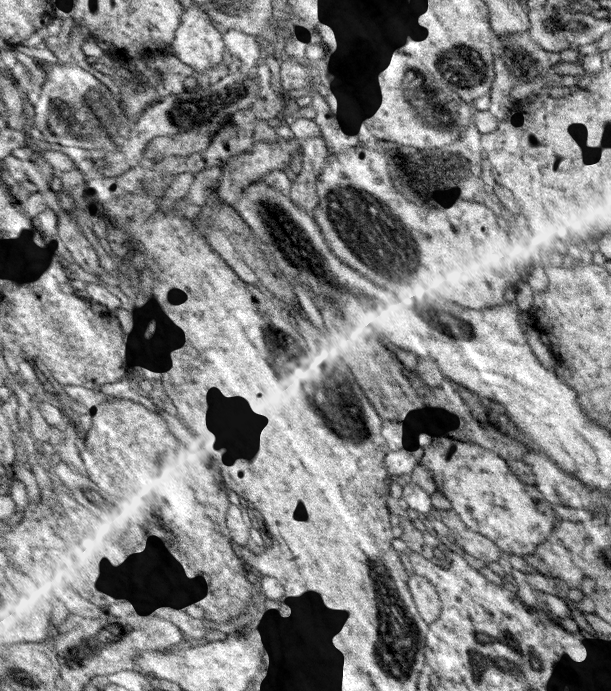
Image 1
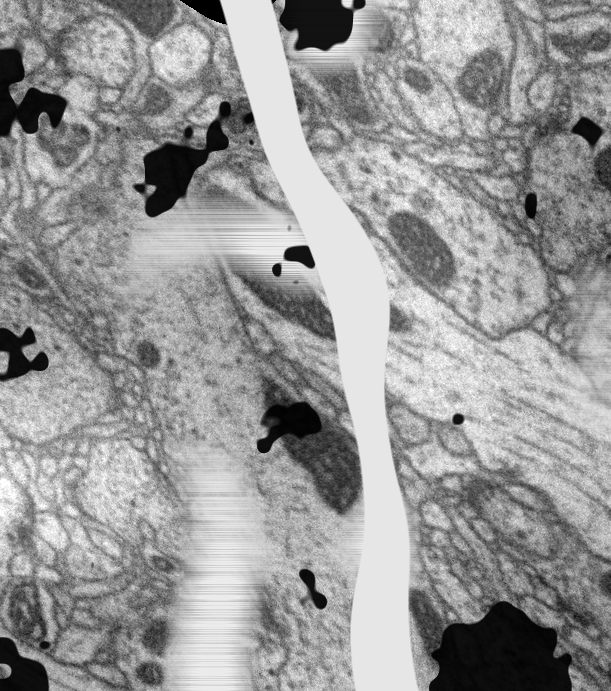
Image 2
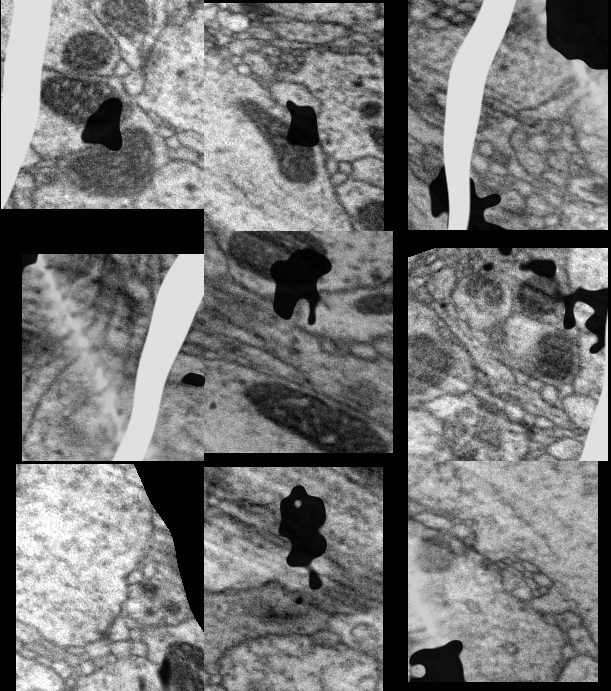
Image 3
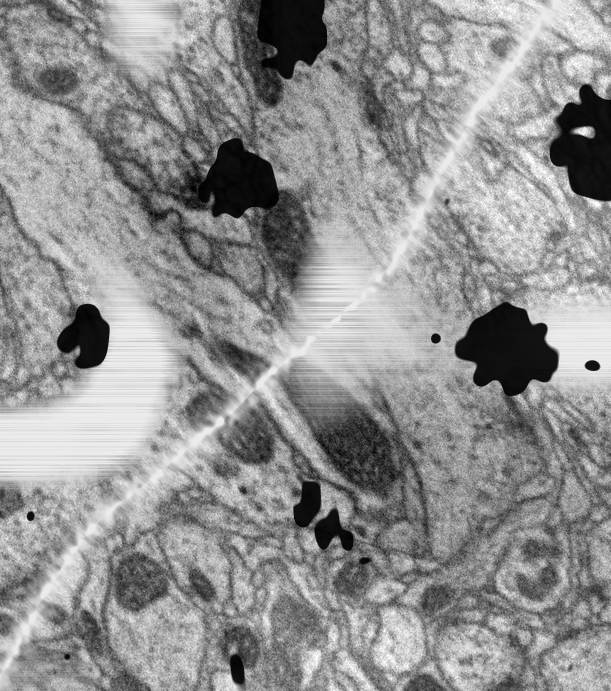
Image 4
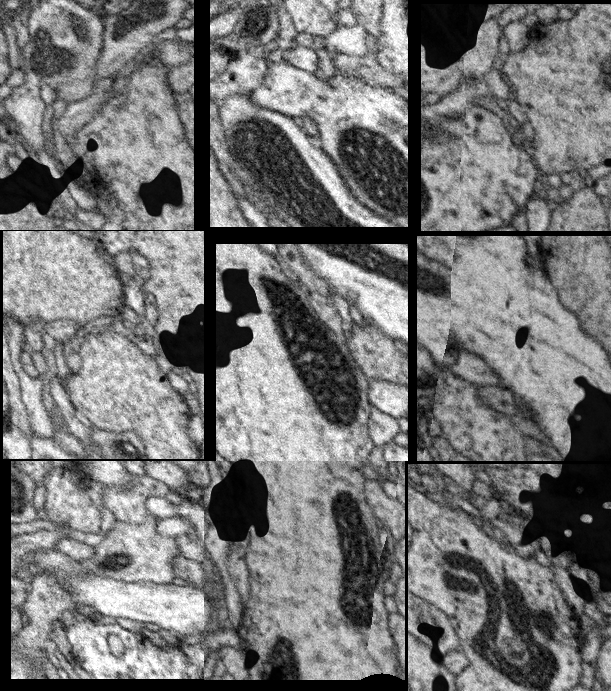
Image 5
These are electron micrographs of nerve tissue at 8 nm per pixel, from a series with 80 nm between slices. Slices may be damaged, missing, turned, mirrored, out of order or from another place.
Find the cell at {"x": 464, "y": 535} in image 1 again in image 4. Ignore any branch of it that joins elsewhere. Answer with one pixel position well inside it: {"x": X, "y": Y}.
{"x": 166, "y": 100}

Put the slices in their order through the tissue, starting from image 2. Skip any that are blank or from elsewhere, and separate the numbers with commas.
2, 4, 5, 1, 3

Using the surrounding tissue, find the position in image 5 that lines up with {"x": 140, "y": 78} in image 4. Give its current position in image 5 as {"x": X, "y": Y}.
{"x": 476, "y": 488}

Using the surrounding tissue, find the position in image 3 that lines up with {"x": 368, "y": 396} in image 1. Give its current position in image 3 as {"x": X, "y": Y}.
{"x": 363, "y": 412}

